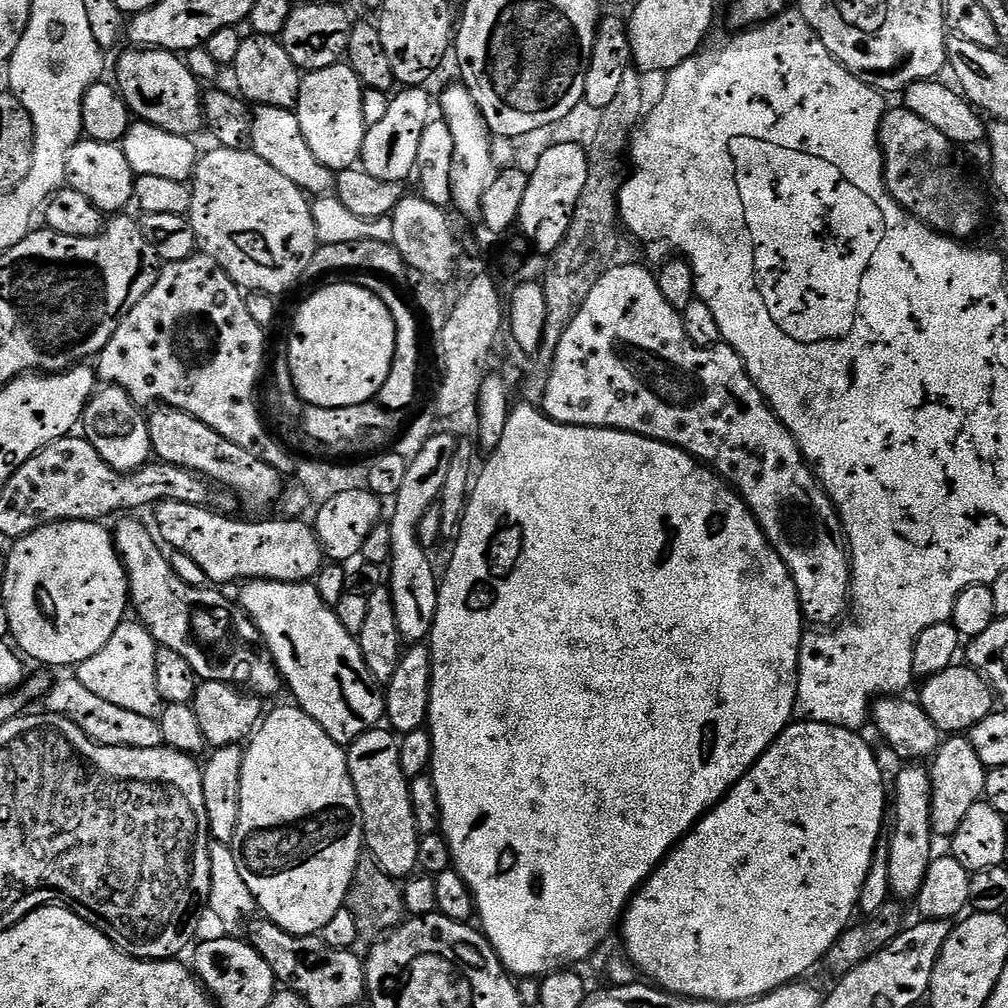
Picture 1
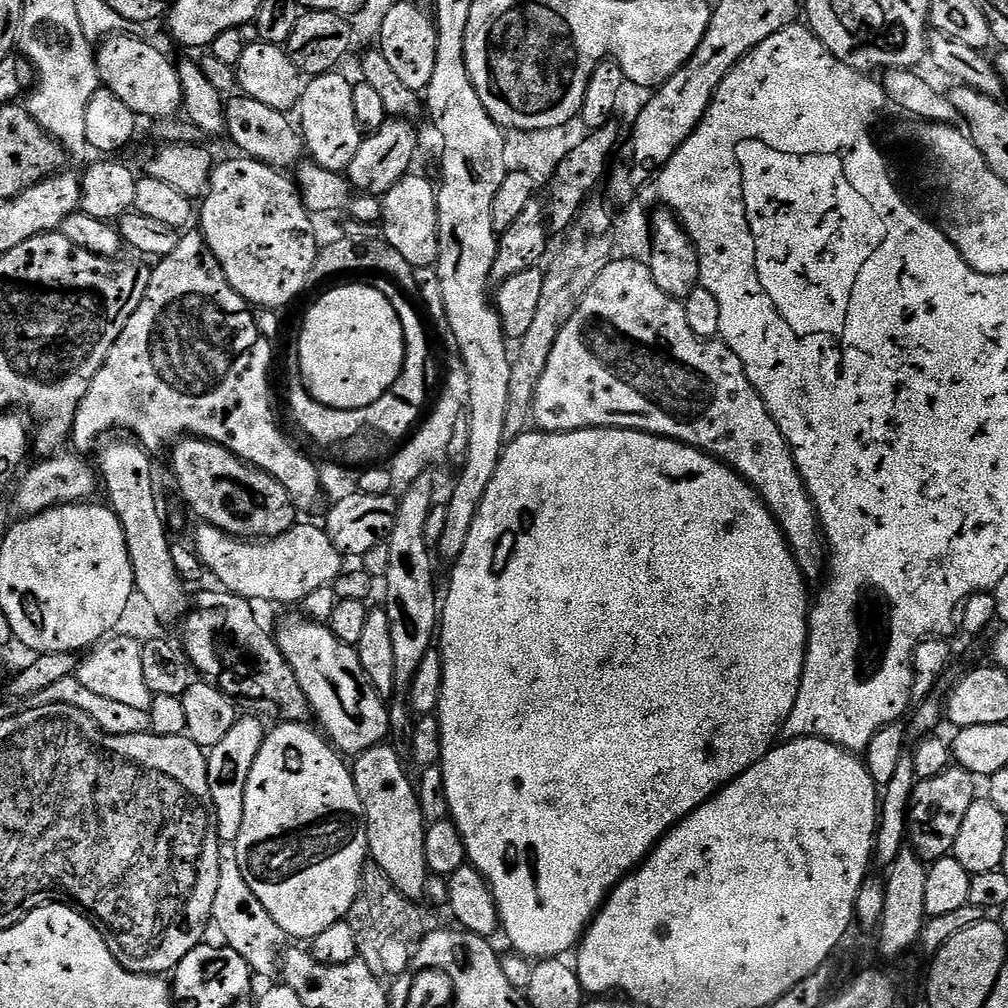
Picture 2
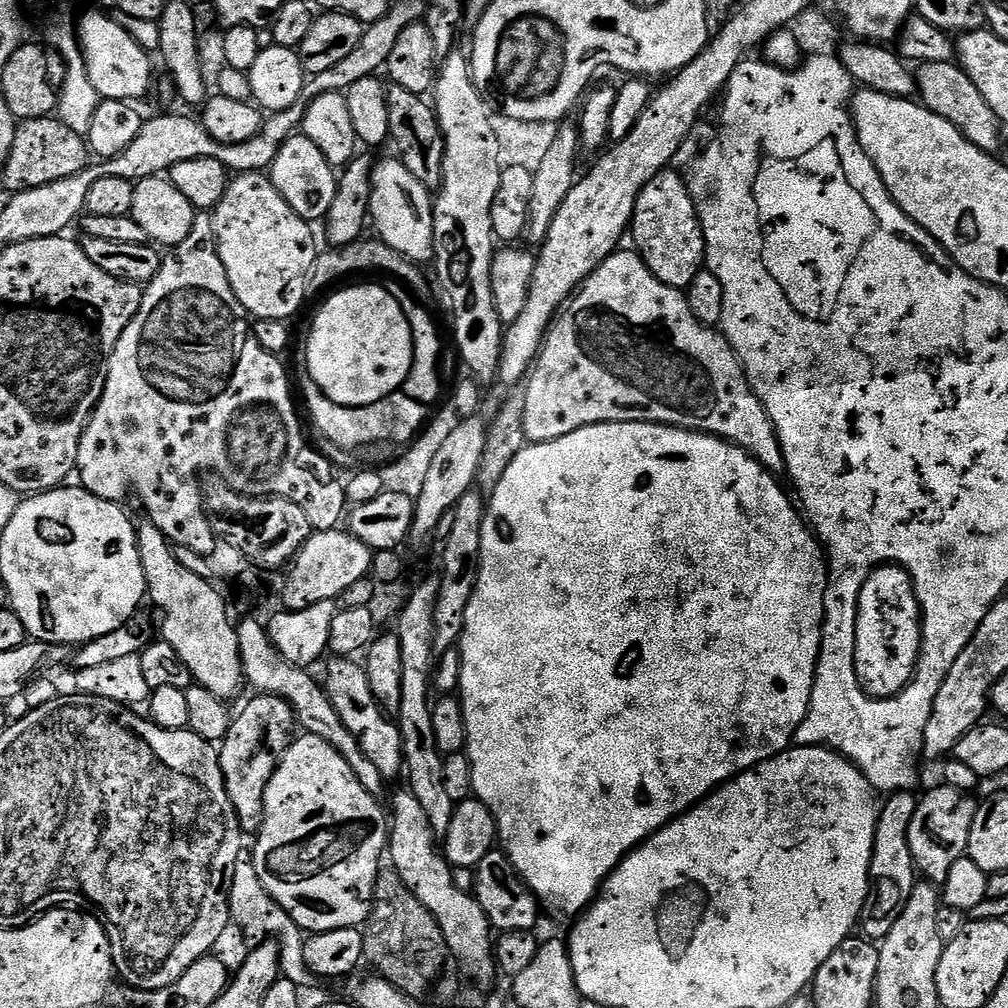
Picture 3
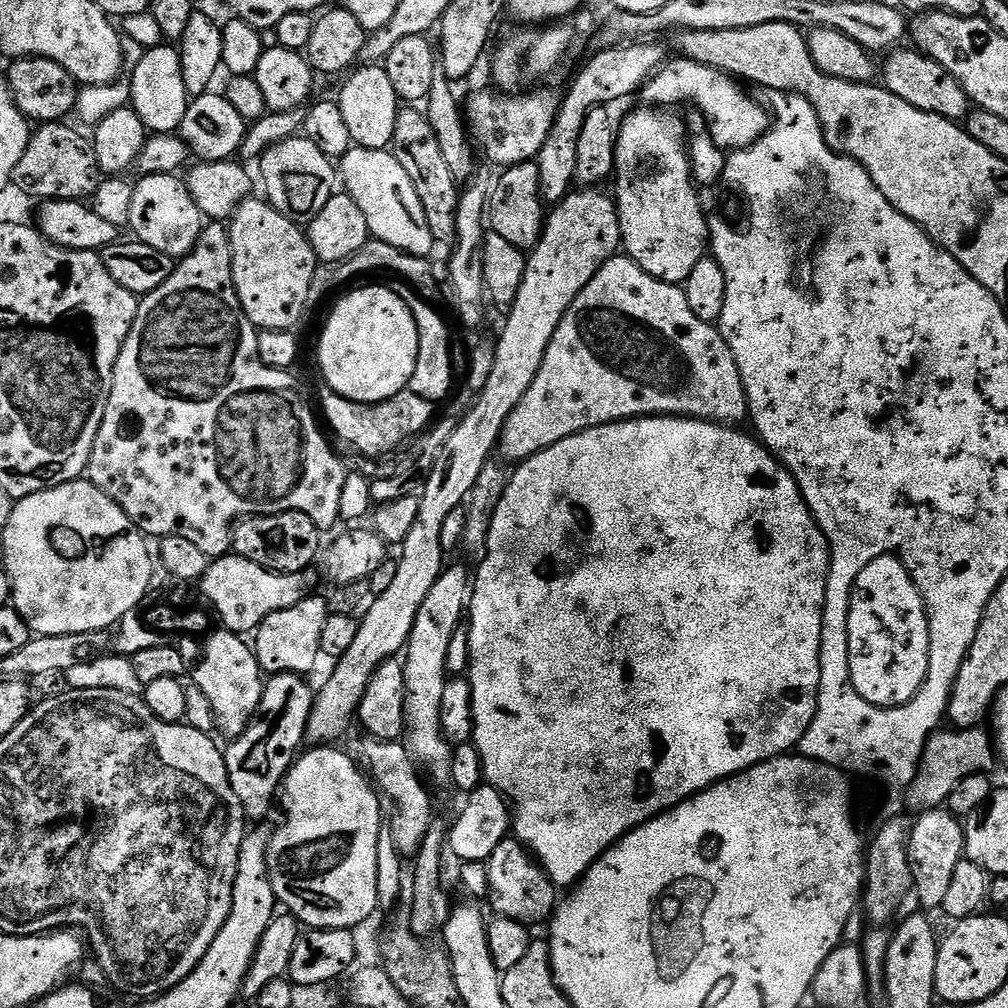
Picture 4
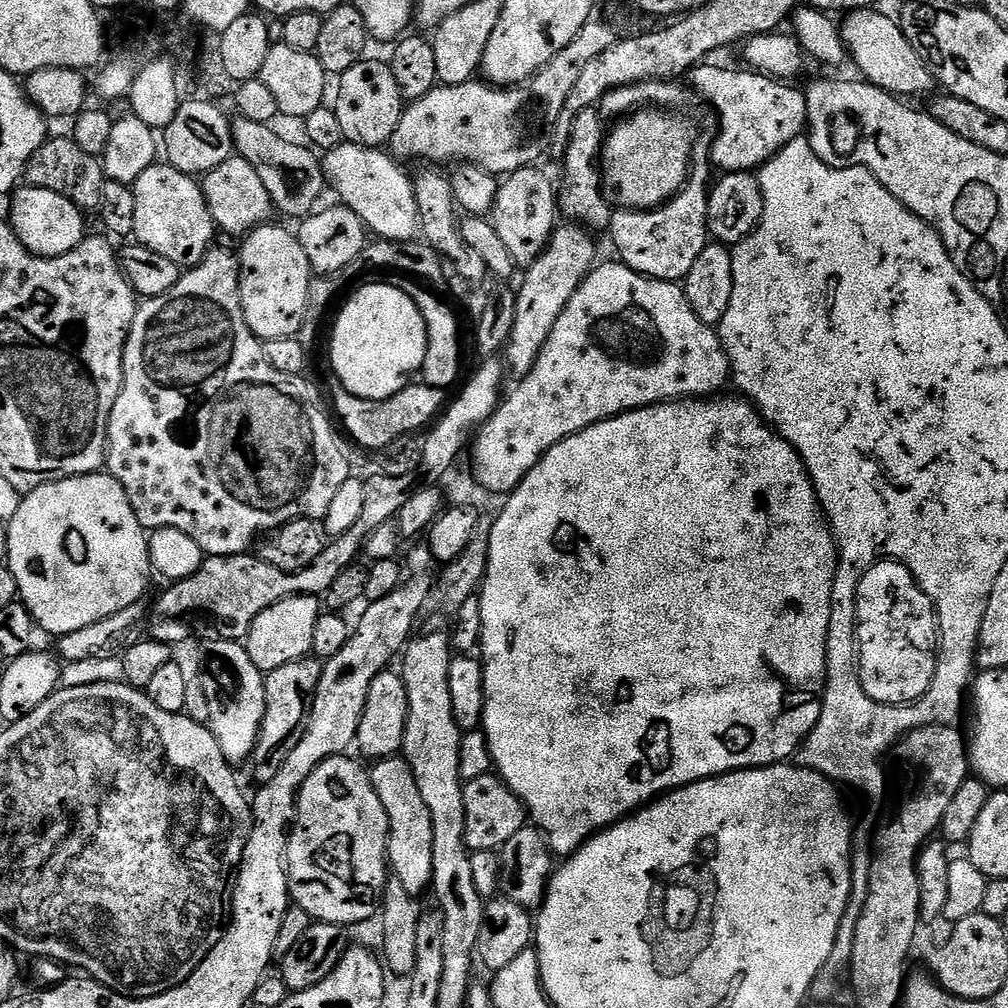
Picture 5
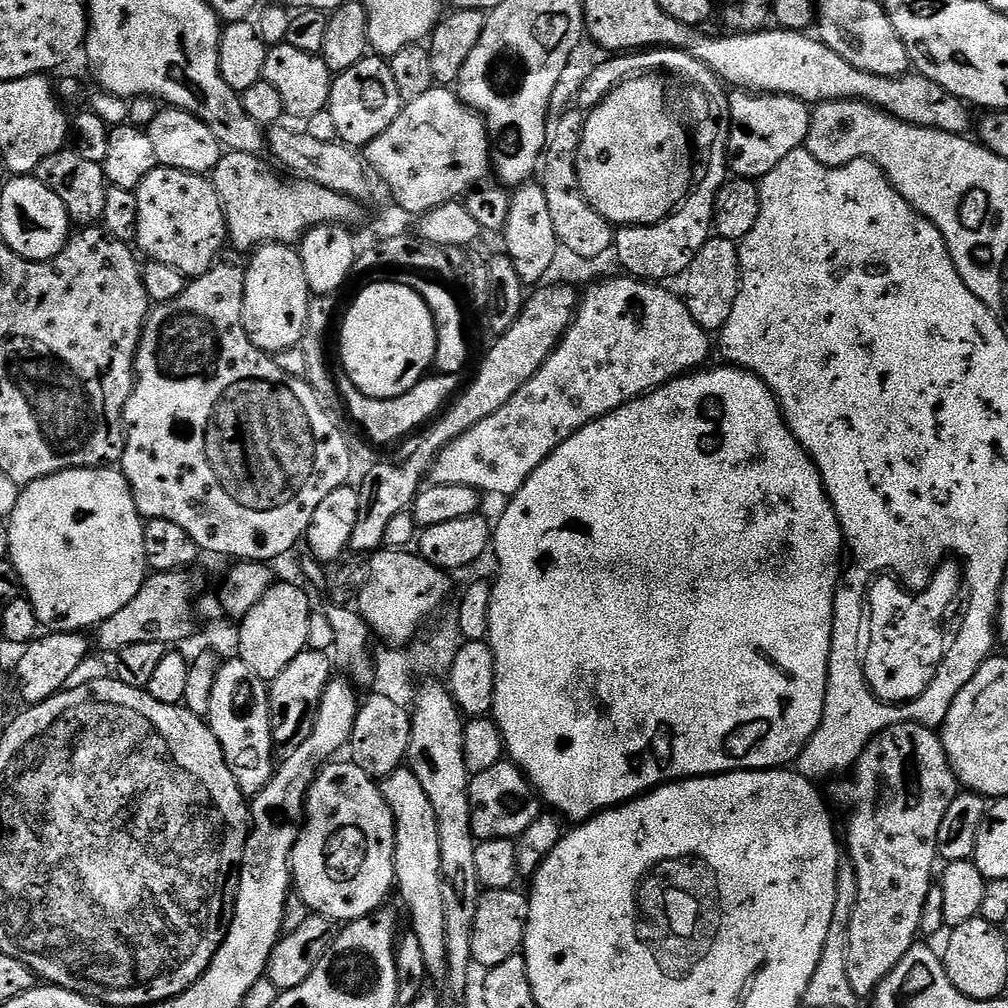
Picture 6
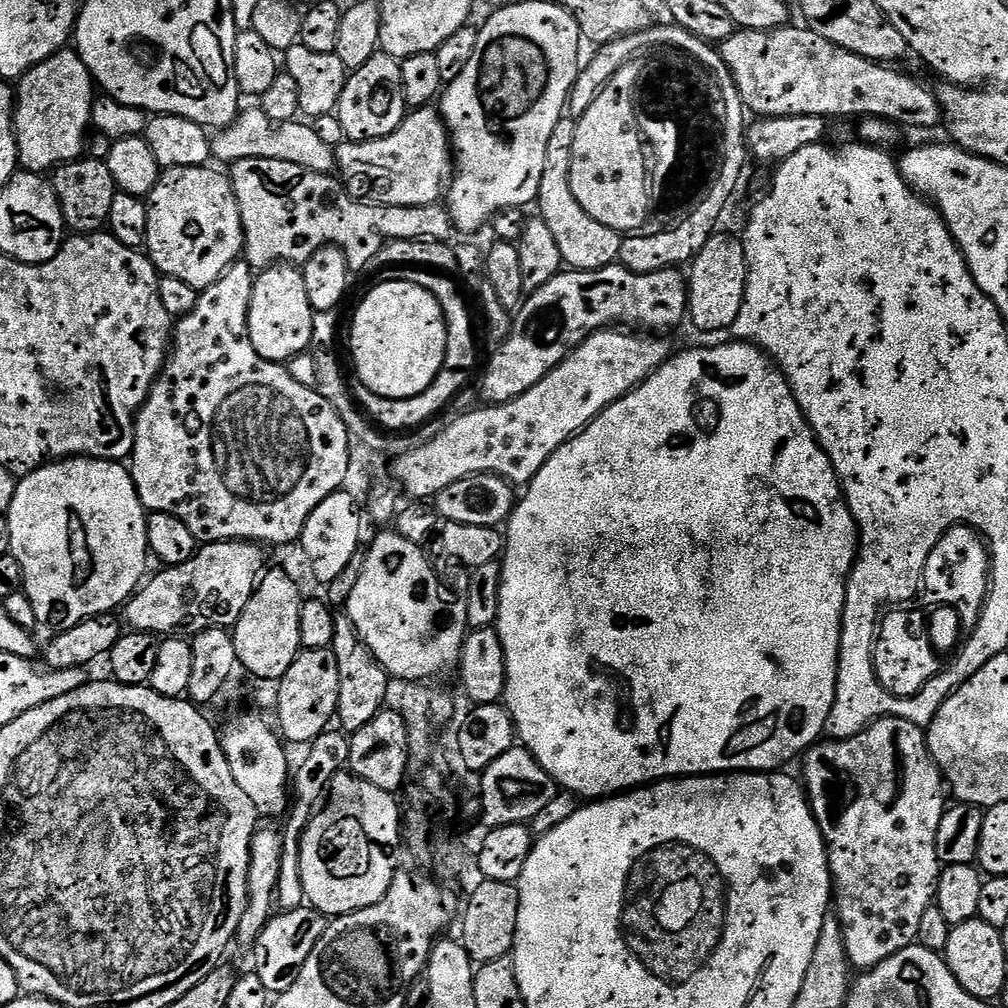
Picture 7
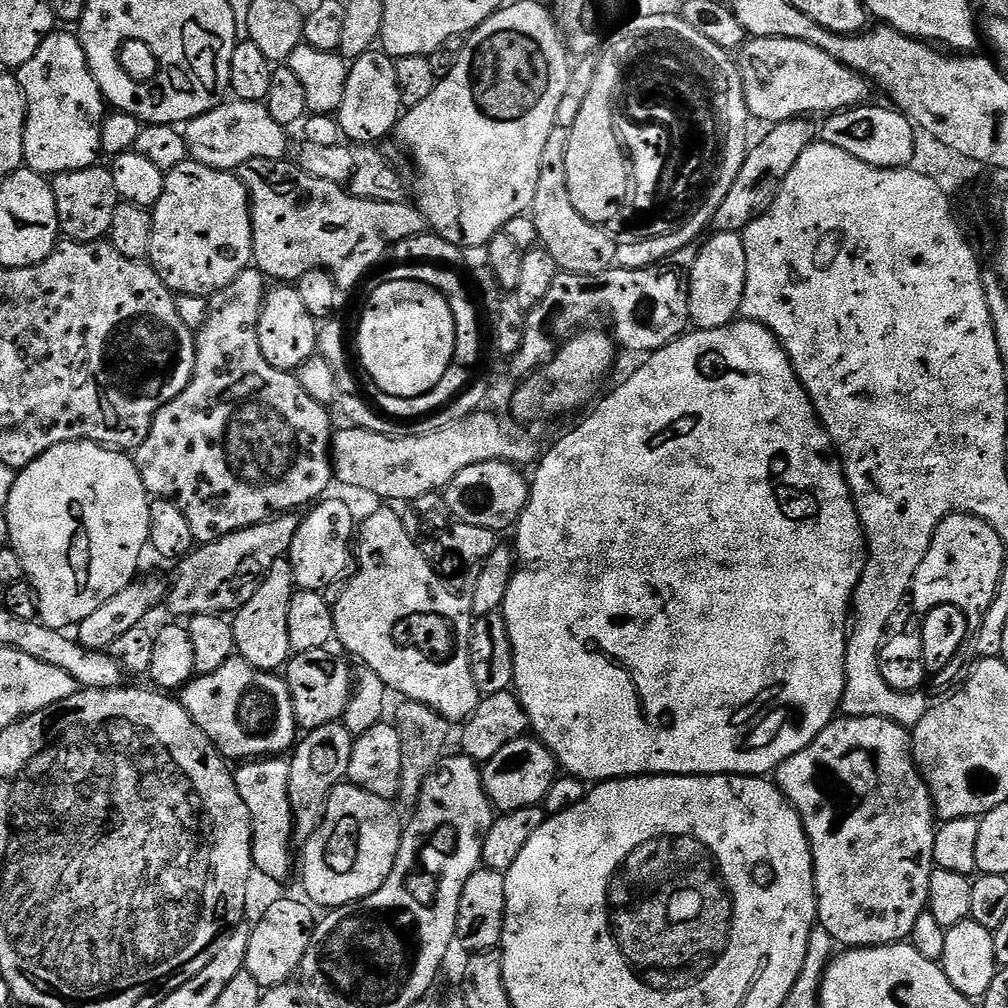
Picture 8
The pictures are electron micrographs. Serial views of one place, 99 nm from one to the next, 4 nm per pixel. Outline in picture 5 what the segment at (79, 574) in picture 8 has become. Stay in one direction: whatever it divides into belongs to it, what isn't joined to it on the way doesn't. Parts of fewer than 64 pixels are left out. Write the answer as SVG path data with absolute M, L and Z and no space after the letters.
M107 471L91 472L85 476L66 478L58 482L50 482L38 486L34 491L27 493L21 499L14 518L10 521L10 551L6 561L8 568L14 574L20 591L19 599L28 608L28 613L41 629L44 628L52 635L52 638L59 638L70 634L74 630L82 630L94 622L102 622L102 618L110 618L118 614L118 610L126 610L126 606L141 603L145 598L144 591L148 588L148 576L152 572L152 563L148 557L149 533L138 522L134 510L130 506L130 498L126 498L126 490Z

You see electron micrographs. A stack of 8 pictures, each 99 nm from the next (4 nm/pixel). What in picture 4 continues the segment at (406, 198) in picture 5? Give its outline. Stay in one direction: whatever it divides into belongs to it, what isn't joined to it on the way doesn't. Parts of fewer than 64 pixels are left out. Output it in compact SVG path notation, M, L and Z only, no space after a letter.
M354 146L346 155L339 157L338 176L342 184L348 187L345 188L347 195L352 196L354 202L358 202L358 210L366 214L366 226L375 239L401 248L403 252L408 252L412 256L431 257L434 241L430 234L430 226L426 222L426 213L422 210L422 201L414 191L414 182L410 182L406 170L402 170L398 158L394 158L392 151Z

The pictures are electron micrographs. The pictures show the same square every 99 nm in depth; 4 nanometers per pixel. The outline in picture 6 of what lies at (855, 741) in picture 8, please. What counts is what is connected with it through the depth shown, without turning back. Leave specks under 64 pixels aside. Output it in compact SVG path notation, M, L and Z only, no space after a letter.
M911 722L895 724L876 735L864 748L855 768L851 769L851 776L848 788L840 792L842 799L852 803L846 856L857 871L858 882L857 904L850 918L846 975L850 977L850 986L854 986L854 994L859 998L868 998L875 993L886 974L890 974L890 970L902 962L904 955L921 935L922 906L926 906L926 898L934 887L934 873L937 871L939 826L950 804L962 792L962 785L950 766L939 735L924 724Z

